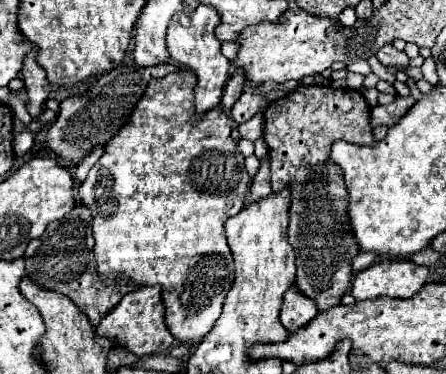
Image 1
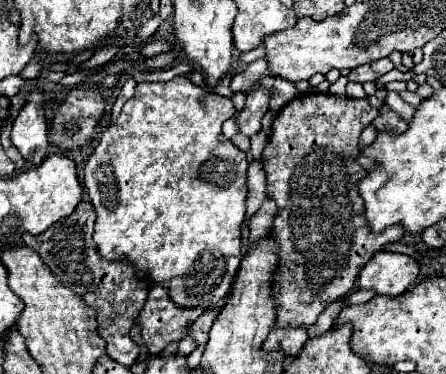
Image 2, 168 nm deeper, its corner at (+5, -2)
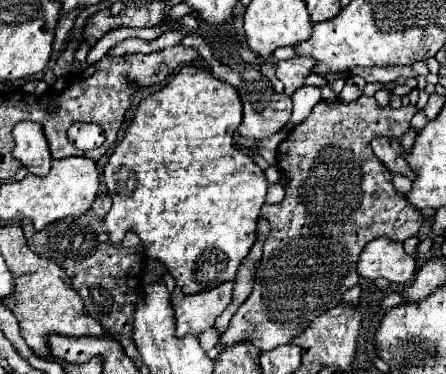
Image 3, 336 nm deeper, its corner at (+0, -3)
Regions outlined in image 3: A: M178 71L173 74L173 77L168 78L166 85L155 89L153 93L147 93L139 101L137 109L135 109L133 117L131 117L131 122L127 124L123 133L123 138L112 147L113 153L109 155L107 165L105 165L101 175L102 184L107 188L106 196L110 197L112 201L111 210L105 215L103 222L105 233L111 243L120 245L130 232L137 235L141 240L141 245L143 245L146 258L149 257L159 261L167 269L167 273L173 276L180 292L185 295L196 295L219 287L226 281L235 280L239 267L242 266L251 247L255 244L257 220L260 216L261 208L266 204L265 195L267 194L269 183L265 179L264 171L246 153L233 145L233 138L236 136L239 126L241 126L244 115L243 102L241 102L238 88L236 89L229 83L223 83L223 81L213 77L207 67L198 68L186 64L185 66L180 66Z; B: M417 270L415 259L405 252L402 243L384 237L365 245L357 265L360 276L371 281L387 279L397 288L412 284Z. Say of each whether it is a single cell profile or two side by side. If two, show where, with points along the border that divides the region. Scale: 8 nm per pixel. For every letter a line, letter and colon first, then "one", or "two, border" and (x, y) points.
A: one
B: one

